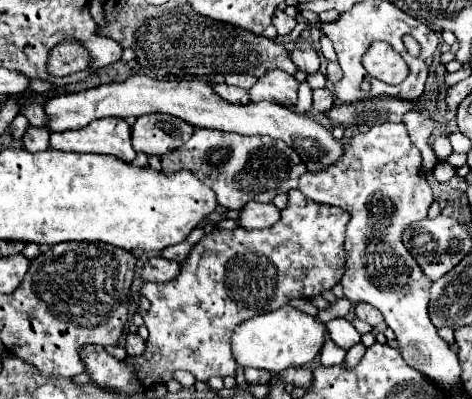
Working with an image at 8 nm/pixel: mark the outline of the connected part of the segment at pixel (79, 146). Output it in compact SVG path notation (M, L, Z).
M98 119L78 131L52 133L50 147L72 153L114 155L126 163L132 163L136 157L130 141L130 125L124 119Z

